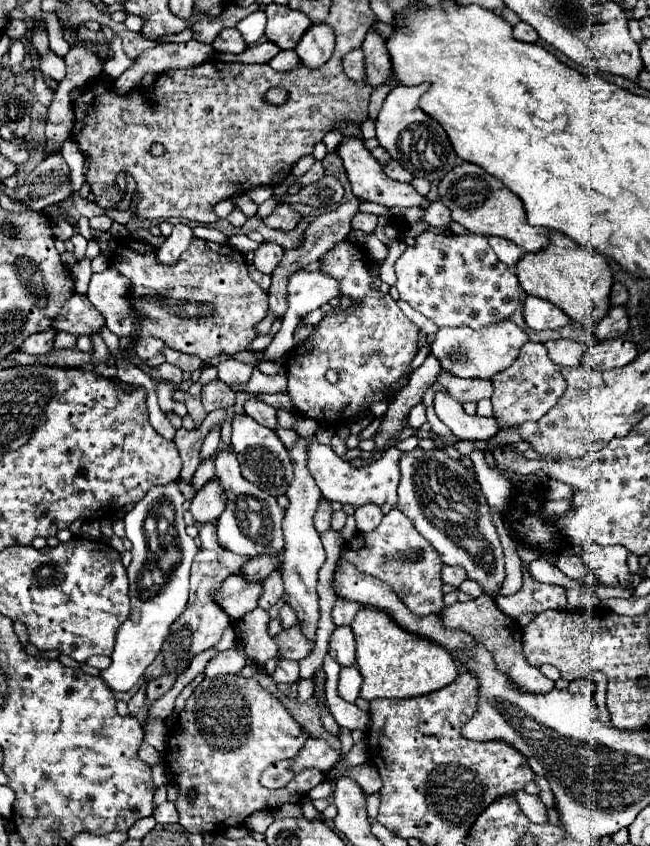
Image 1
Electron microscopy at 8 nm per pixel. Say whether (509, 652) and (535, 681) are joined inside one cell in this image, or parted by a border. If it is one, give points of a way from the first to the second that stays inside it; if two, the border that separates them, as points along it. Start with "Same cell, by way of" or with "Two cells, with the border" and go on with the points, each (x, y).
Same cell, by way of (520, 668)

